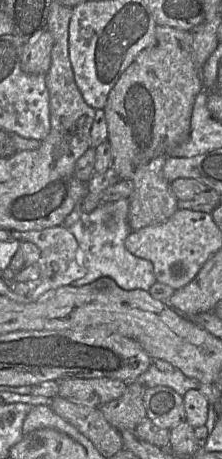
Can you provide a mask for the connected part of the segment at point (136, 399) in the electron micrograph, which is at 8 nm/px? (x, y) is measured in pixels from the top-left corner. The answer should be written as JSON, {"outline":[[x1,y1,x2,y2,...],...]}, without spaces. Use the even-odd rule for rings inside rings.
{"outline":[[137,382,128,383,124,394,115,400,99,407,105,419,119,432,135,430,137,425,146,417,143,403,145,387]]}

